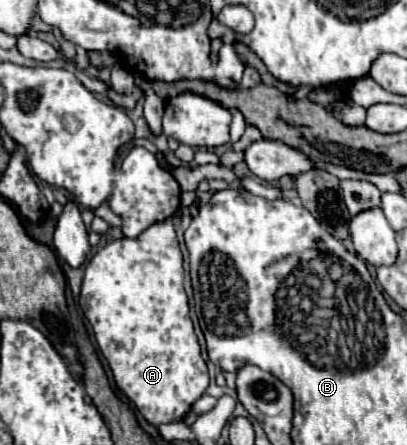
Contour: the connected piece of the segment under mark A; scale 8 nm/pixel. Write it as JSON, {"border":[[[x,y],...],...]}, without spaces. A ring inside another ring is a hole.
{"border":[[[170,218],[150,226],[134,240],[122,238],[104,244],[86,264],[80,308],[94,328],[98,346],[112,368],[118,388],[136,404],[150,424],[160,426],[180,420],[208,388],[208,368],[200,356],[200,344],[188,314],[182,252]]]}

